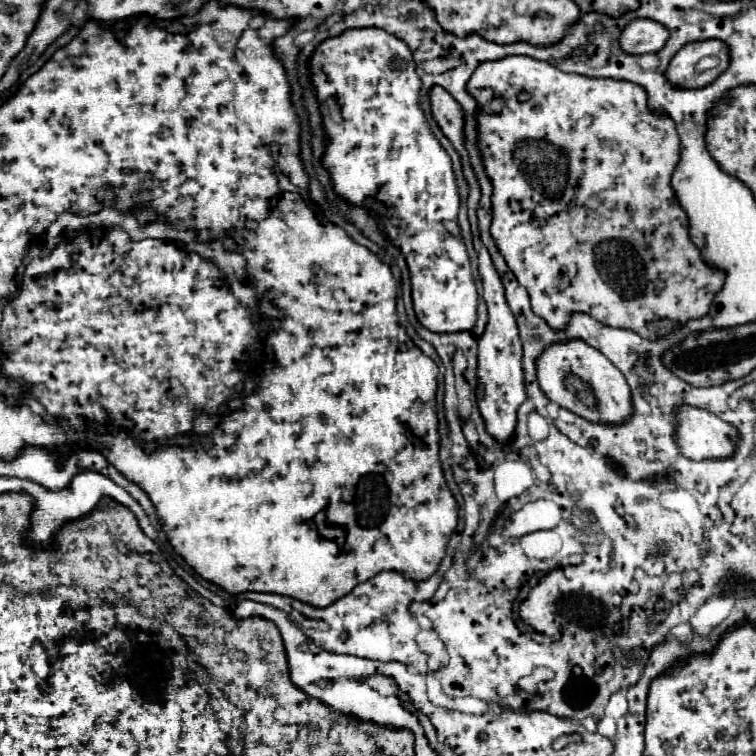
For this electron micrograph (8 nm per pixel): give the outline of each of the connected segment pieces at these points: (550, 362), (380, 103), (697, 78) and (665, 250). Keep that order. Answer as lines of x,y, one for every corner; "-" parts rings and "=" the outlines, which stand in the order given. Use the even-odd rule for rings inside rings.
581,340
553,344
537,360
537,378
547,398
593,424
625,424
633,416
631,388
625,376
601,352
=
357,28
357,30
345,30
341,36
335,36
335,38
327,38
321,46
317,46
313,58
311,58
311,78
313,78
313,84
315,84
315,90
317,90
317,98
319,98
319,104
321,104
321,114
323,114
323,122
325,122
325,132
327,132
327,138
329,138
329,144
327,144
327,152
323,156
323,166
329,170
331,174
331,180
335,184
335,190
339,196
343,196
347,202
351,204
363,204
367,196
375,196
379,200
385,200
385,204
389,206
389,214
391,214
391,220
393,224
401,226
401,252
407,260
407,266
409,266
409,272
411,272
411,286
413,286
413,306
415,306
415,314
419,318
419,322
429,328
431,332
461,332
461,330
469,330
473,328
475,320
477,320
477,288
475,288
475,282
473,282
473,276
471,276
471,264
469,264
469,256
467,256
467,248
461,240
461,234
459,234
459,224
457,224
457,214
459,214
459,188
457,188
457,182
455,182
455,174
453,174
453,164
451,164
451,158
449,154
443,150
443,146
439,144
439,140
433,136
427,120
425,120
425,114
419,106
419,90
421,90
421,78
417,76
417,64
411,56
411,50
409,46
381,30
381,28
=
699,40
693,44
685,44
685,48
681,48
681,52
677,52
677,56
671,60
669,64
669,80
673,80
673,84
685,84
685,88
701,88
705,84
711,84
721,72
725,72
725,68
729,66
729,46
723,40
-
705,56
719,56
719,66
697,72
695,64
705,58
=
507,56
497,62
483,62
473,72
467,90
483,108
483,128
479,128
479,150
483,154
485,170
493,182
491,236
501,256
505,258
509,270
515,274
519,284
525,286
525,290
529,292
531,308
537,316
541,316
553,330
563,330
567,328
571,314
585,312
605,326
627,328
647,340
657,340
661,336
667,336
673,328
677,328
677,322
689,322
693,318
707,316
713,296
723,288
725,272
709,268
703,262
701,252
689,238
687,214
681,208
669,184
671,174
681,158
681,142
675,130
675,122
667,114
653,114
649,110
647,92
643,86
627,80
589,78
573,72
561,72
553,64
529,56
-
531,216
543,216
545,222
541,226
533,226

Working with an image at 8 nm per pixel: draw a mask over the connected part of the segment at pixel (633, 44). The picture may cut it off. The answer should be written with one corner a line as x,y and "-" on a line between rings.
633,20
621,34
621,48
629,54
659,52
669,38
669,30
655,20

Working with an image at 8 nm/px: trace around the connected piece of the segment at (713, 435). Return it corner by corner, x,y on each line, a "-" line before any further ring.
681,406
677,420
677,444
683,456
691,460
719,460
737,452
739,430
719,416
701,408

